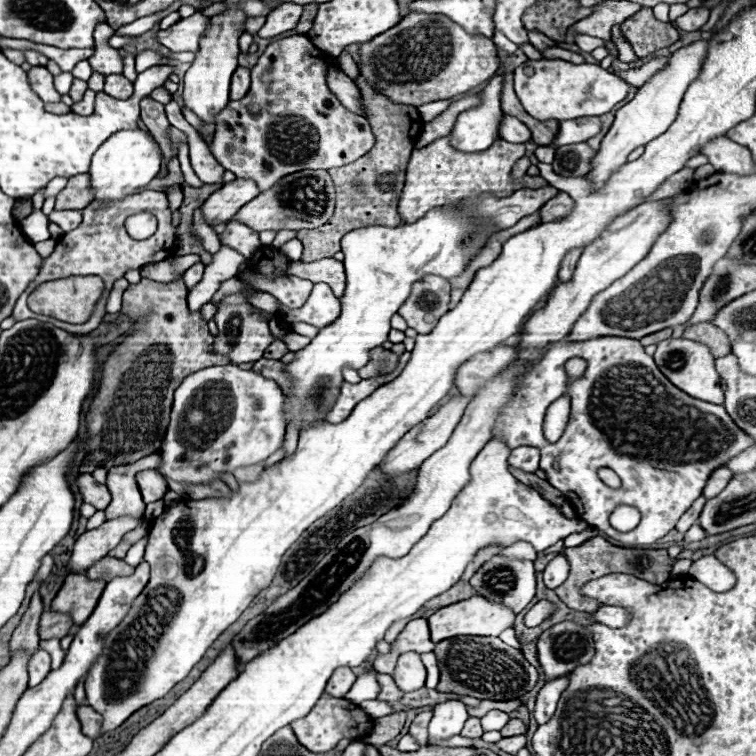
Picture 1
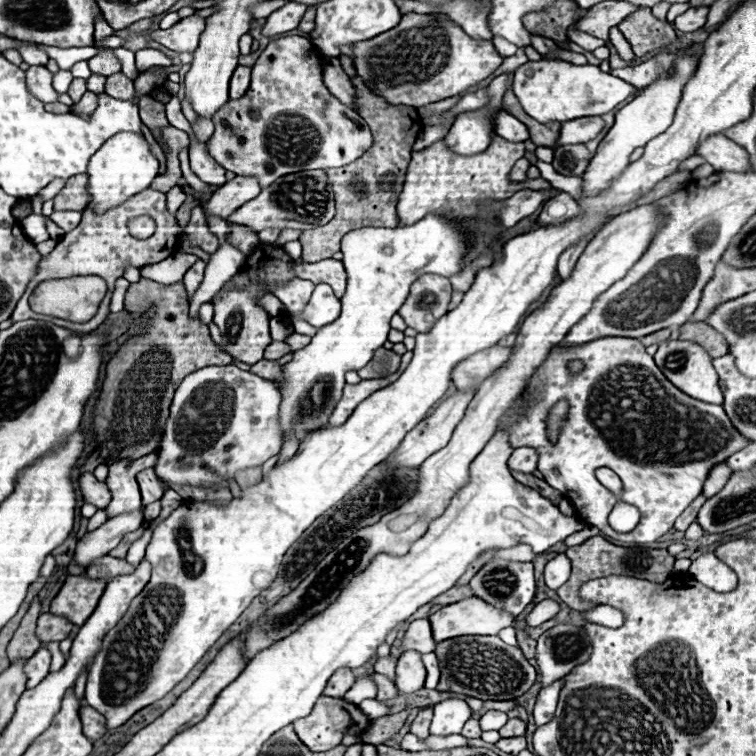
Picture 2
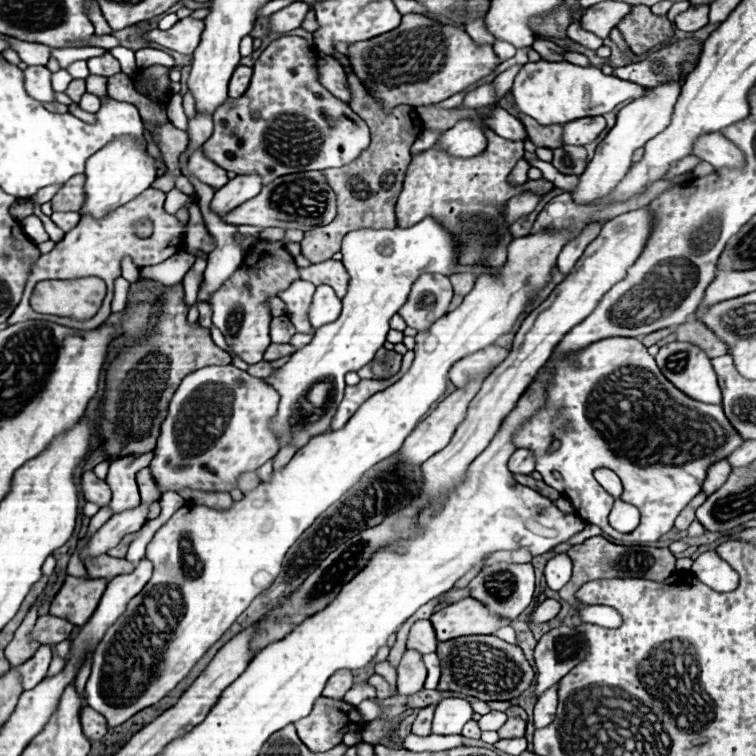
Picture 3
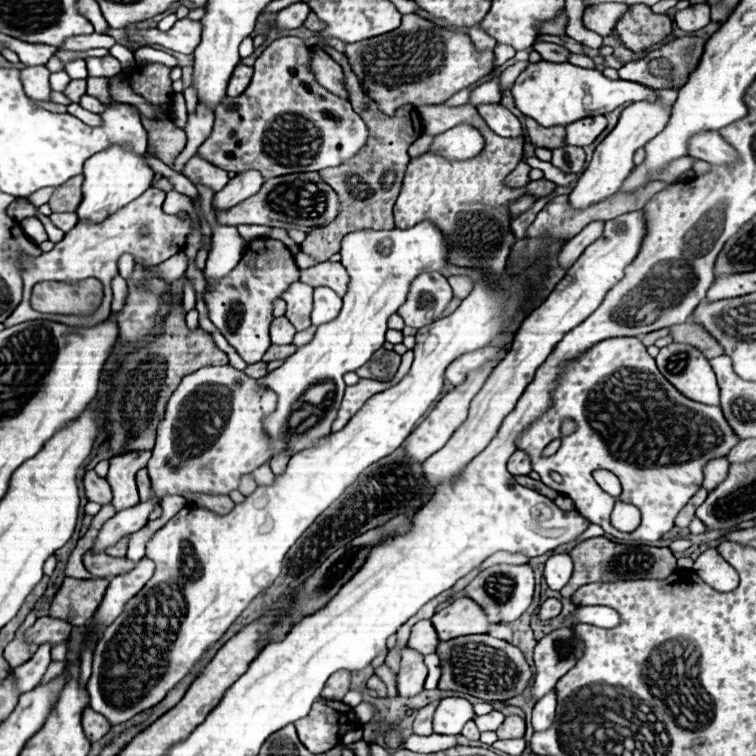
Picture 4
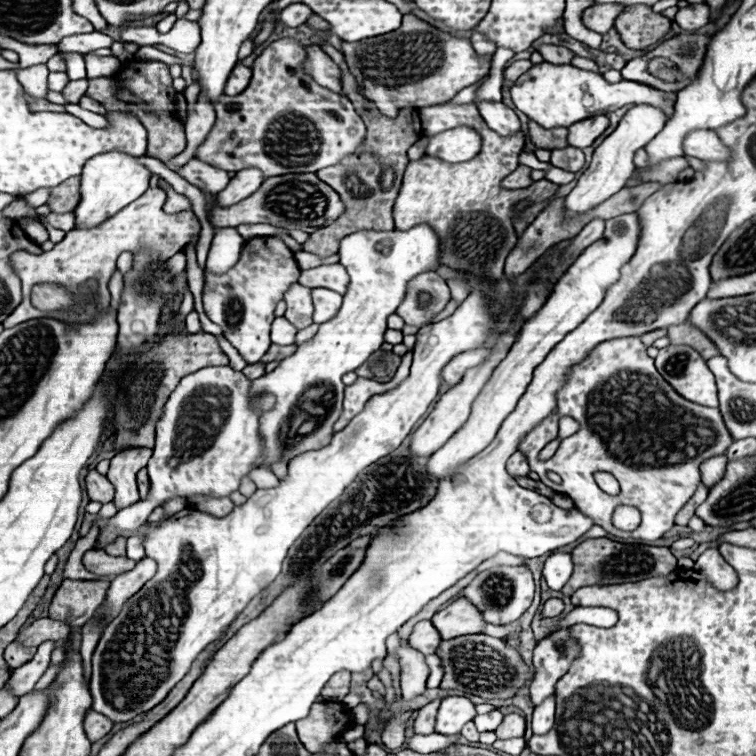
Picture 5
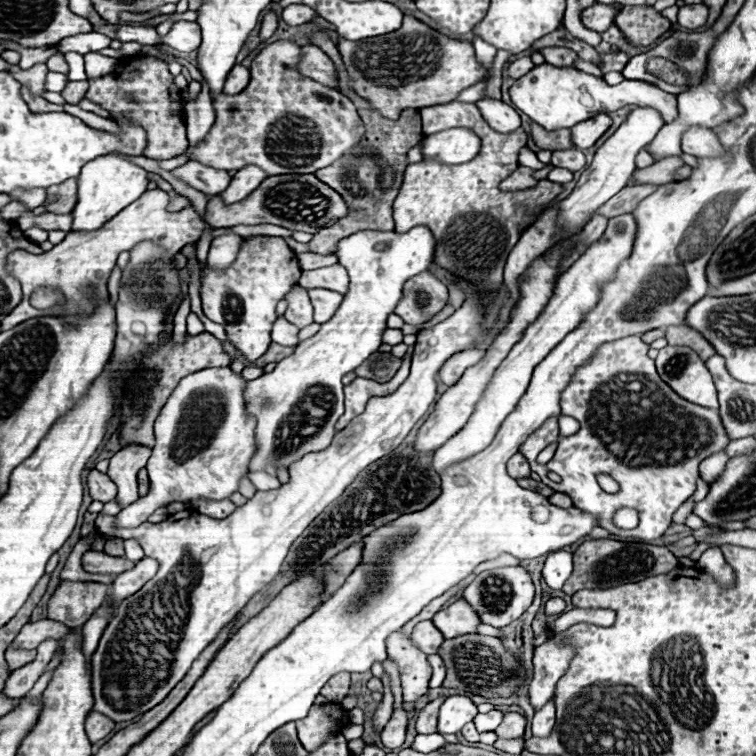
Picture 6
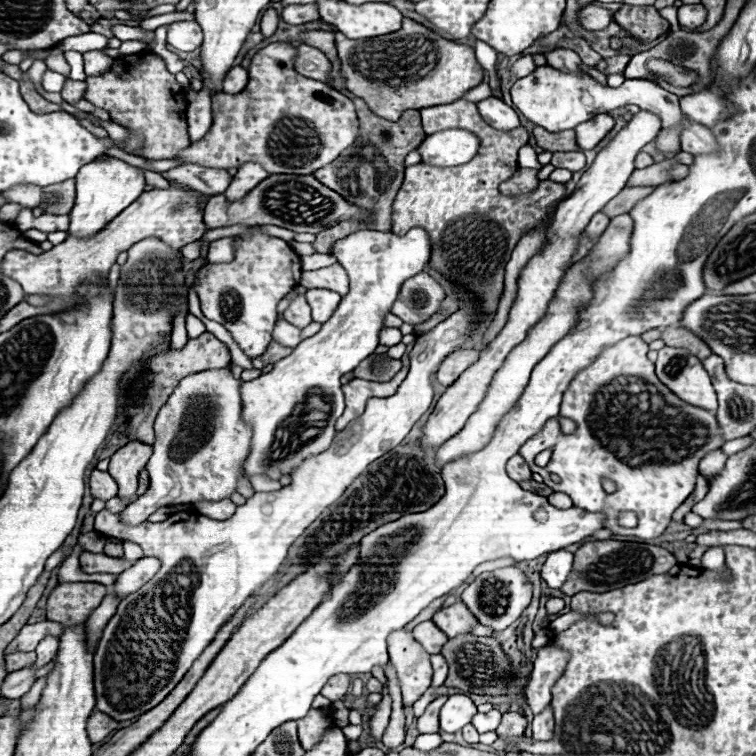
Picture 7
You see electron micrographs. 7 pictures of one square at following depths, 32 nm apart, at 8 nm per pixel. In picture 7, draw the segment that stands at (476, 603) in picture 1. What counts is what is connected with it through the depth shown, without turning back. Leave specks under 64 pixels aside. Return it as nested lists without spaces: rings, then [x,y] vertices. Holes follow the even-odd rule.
[[[456,602],[448,608],[442,608],[434,614],[432,622],[448,636],[460,636],[460,634],[468,634],[472,632],[472,628],[478,624],[478,620],[474,618],[474,614],[470,614],[470,608],[464,602]]]

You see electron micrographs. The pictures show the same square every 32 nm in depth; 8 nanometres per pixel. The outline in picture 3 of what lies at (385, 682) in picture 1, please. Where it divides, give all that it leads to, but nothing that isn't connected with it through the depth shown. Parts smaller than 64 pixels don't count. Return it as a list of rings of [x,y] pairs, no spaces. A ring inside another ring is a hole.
[[[374,674],[374,676],[370,676],[370,684],[378,690],[378,700],[384,700],[384,698],[390,698],[392,696],[392,690],[390,690],[390,684],[382,678],[382,676],[378,676],[378,674]]]

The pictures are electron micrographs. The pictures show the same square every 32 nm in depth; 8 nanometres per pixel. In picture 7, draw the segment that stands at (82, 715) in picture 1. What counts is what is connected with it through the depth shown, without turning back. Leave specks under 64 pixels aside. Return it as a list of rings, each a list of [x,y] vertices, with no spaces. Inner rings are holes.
[[[94,712],[90,718],[88,718],[88,724],[86,724],[86,730],[88,730],[88,736],[92,742],[100,742],[104,740],[110,732],[114,732],[118,726],[116,720],[112,720],[110,716],[102,714],[102,712]]]

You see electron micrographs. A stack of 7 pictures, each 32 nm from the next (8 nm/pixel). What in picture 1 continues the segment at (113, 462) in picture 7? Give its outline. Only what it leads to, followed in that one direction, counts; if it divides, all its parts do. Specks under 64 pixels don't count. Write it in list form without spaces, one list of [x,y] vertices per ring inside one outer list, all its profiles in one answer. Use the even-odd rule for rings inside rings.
[[[150,454],[134,464],[116,466],[114,470],[108,472],[106,486],[112,494],[112,502],[104,510],[106,520],[114,520],[120,516],[132,516],[132,518],[144,516],[146,504],[142,501],[135,477],[138,472],[150,470],[150,468],[160,468],[160,454]]]

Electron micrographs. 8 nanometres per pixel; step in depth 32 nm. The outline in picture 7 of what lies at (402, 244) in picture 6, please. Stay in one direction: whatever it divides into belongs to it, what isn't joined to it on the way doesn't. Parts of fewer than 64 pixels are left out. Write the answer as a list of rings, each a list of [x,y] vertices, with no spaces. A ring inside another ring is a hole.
[[[412,228],[408,234],[398,236],[392,232],[378,230],[358,230],[348,238],[342,238],[334,244],[332,256],[336,256],[338,264],[342,264],[350,276],[350,292],[342,298],[334,316],[322,324],[320,332],[302,340],[290,356],[278,360],[272,372],[262,374],[250,382],[242,384],[242,416],[254,428],[252,450],[248,462],[244,464],[244,474],[266,474],[274,480],[280,478],[276,466],[264,466],[264,454],[274,444],[274,434],[280,424],[292,414],[298,402],[304,402],[312,388],[320,388],[322,394],[330,396],[330,416],[322,434],[308,440],[308,446],[314,454],[326,450],[336,434],[334,422],[344,412],[344,394],[340,378],[346,372],[352,372],[362,360],[366,360],[376,348],[380,330],[384,328],[384,316],[392,310],[394,298],[398,298],[402,282],[420,274],[430,262],[432,242],[424,228]]]

